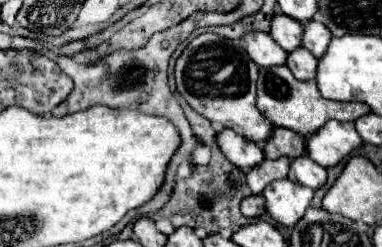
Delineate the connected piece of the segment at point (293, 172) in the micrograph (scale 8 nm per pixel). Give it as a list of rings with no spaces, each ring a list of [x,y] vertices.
[[[307,154],[293,158],[291,160],[291,170],[289,170],[289,180],[303,184],[307,188],[319,190],[327,182],[327,170],[315,164]]]

